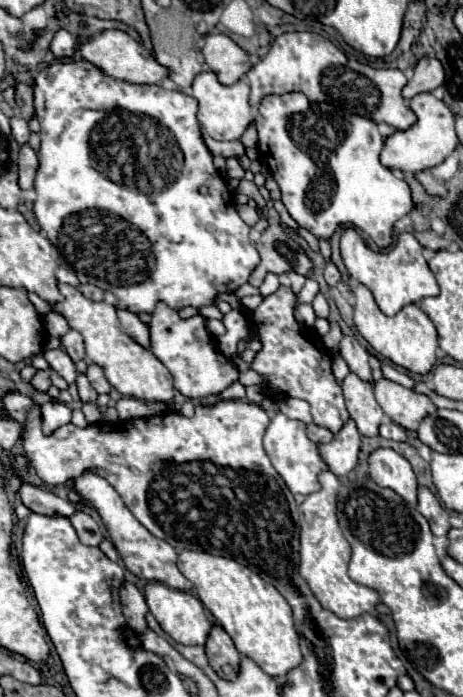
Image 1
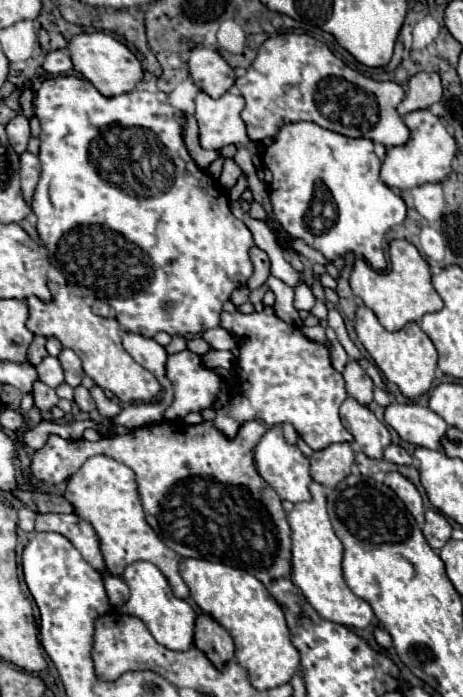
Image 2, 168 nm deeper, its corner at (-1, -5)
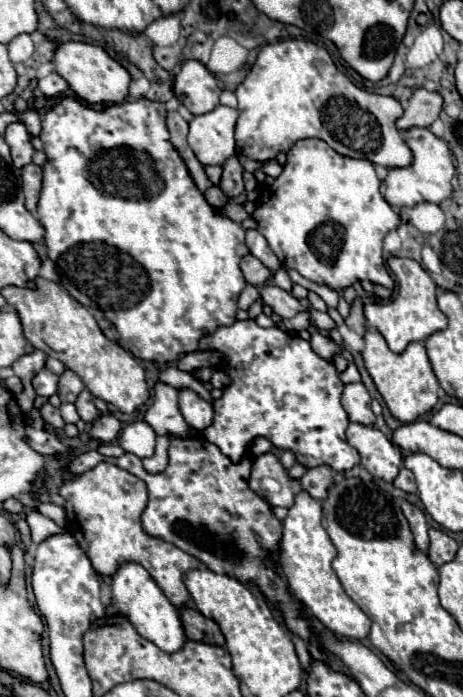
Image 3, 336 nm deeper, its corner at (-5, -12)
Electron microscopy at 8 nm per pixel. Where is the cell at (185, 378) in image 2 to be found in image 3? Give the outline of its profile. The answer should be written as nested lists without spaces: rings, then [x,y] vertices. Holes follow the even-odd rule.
[[[193,390],[179,392],[179,410],[183,412],[185,422],[197,432],[205,430],[213,422],[213,406],[199,398]]]

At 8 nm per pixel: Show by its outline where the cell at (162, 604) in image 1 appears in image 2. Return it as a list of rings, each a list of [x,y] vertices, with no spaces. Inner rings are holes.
[[[135,561],[125,569],[123,581],[129,585],[131,597],[125,605],[119,607],[121,613],[139,617],[147,625],[147,629],[151,631],[155,641],[165,645],[167,649],[187,651],[187,649],[193,647],[197,613],[193,611],[193,607],[187,601],[177,599],[171,593],[171,587],[169,587],[167,579],[163,577],[163,573],[159,573],[159,569],[155,569],[155,565],[151,565],[149,561]]]

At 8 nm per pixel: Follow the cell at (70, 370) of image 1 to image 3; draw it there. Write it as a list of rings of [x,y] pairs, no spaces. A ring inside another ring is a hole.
[[[47,368],[39,370],[33,376],[33,388],[35,388],[35,392],[39,396],[45,396],[45,398],[49,398],[49,396],[53,396],[57,392],[57,382],[59,382],[59,376],[53,374],[53,372],[49,372]]]

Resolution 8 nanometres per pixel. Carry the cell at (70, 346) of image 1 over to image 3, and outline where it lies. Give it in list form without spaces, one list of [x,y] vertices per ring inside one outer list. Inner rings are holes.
[[[65,370],[65,372],[59,376],[59,390],[57,390],[57,394],[59,394],[61,402],[75,402],[75,398],[79,396],[79,392],[81,392],[83,388],[85,388],[85,386],[83,386],[81,378],[79,378],[75,372]]]

